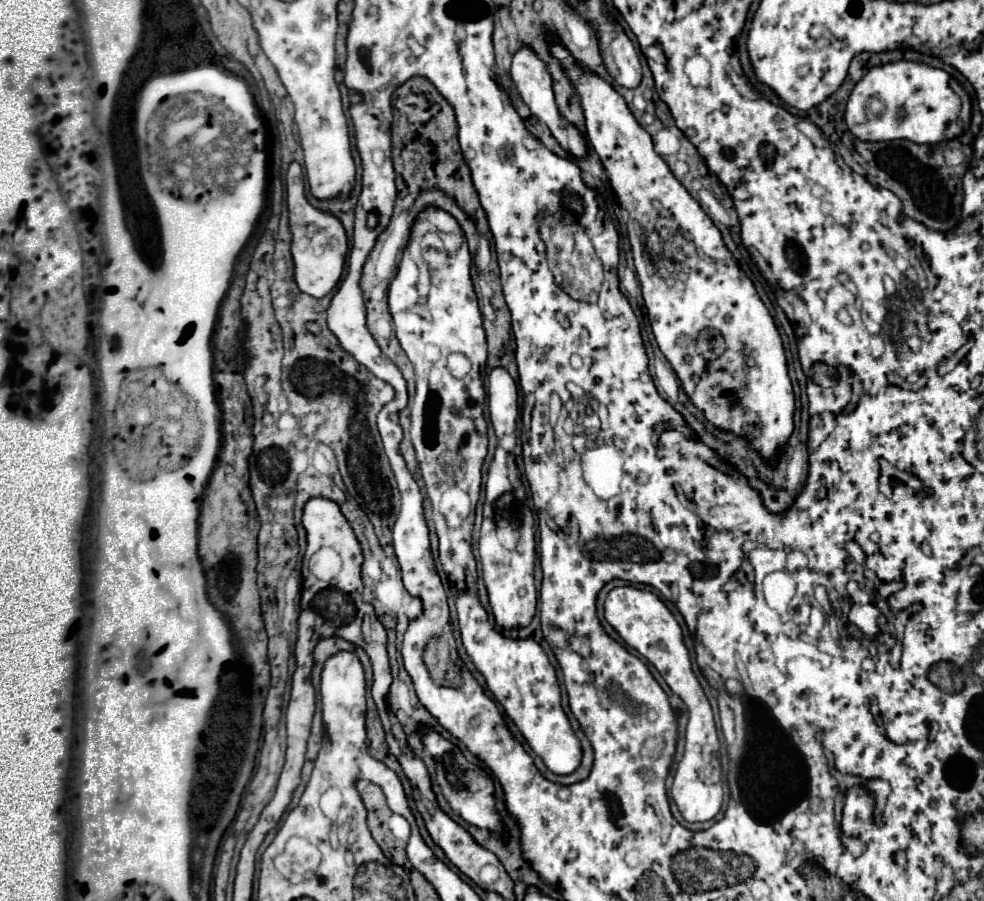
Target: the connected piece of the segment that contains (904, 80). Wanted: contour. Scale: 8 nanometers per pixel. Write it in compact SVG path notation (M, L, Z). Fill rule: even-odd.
M898 61L872 67L860 83L856 83L848 105L846 125L862 141L894 141L908 139L914 143L942 143L944 129L956 121L960 113L960 97L948 85L950 75L924 63Z

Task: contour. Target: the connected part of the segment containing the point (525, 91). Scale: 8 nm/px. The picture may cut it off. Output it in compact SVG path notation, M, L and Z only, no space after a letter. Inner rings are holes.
M522 47L514 55L512 81L524 103L530 107L530 111L550 127L554 139L568 151L566 125L556 109L552 93L552 77L546 71L546 65L536 57L536 53L530 47Z

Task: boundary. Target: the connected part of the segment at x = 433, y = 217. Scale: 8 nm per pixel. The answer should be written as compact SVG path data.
M434 207L424 209L418 217L430 221L430 223L436 227L436 231L460 231L458 223L456 223L448 213L444 213L444 211L440 211L440 209L434 209Z

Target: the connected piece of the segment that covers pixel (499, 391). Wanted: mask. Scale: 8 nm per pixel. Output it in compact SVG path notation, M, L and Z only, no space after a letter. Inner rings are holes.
M498 367L488 377L488 411L498 437L514 433L518 419L518 389L506 369Z

